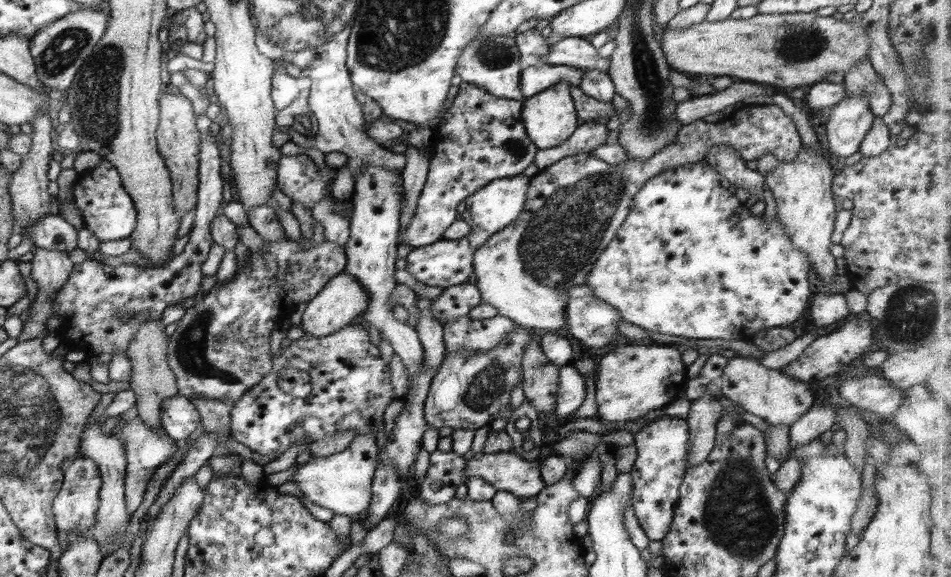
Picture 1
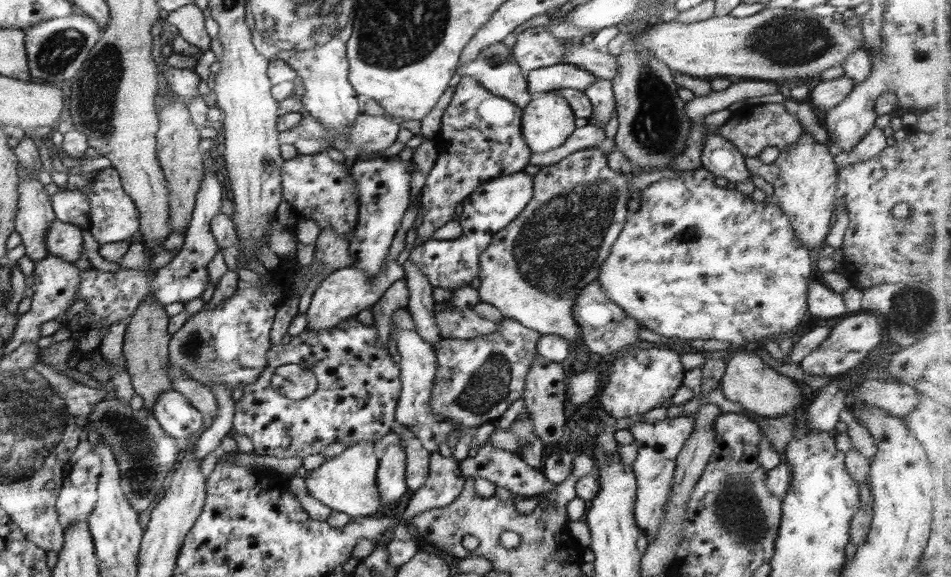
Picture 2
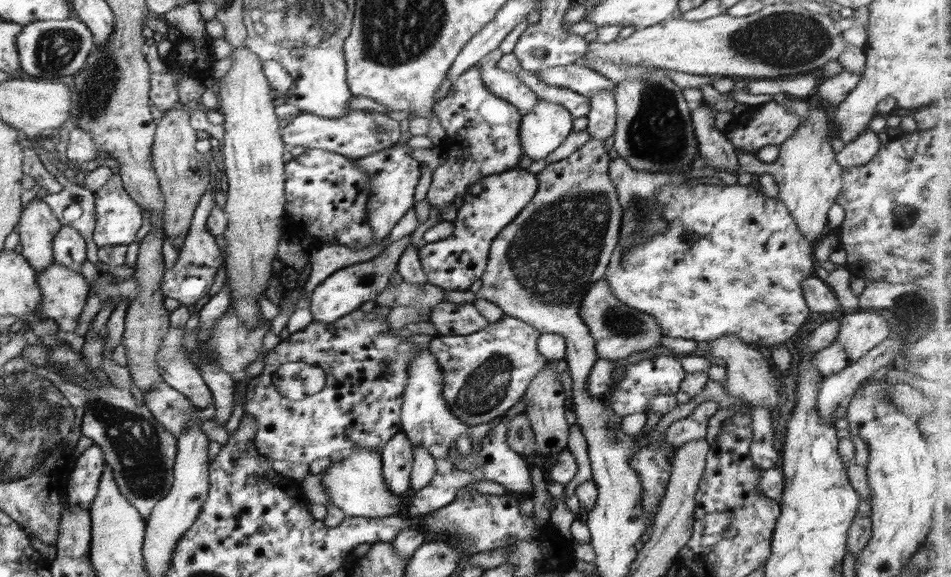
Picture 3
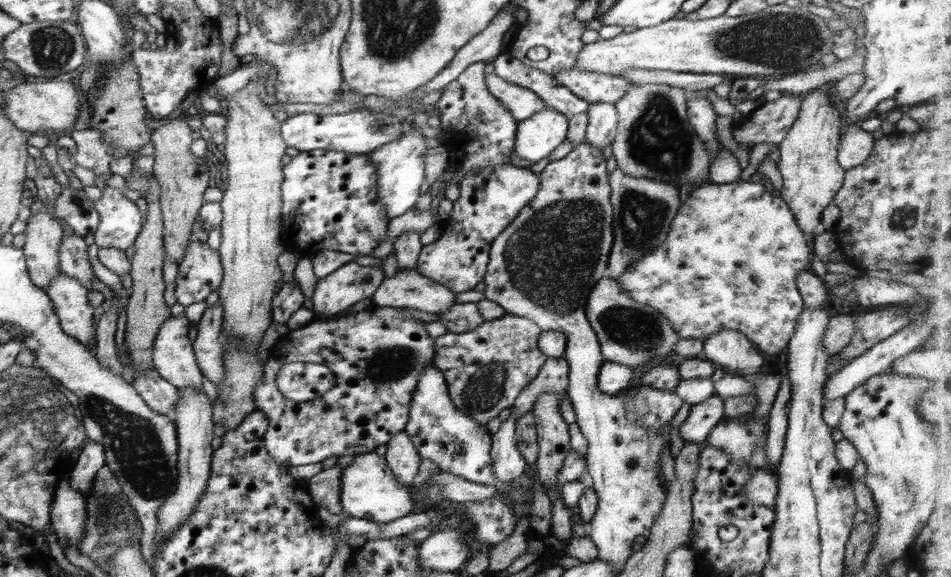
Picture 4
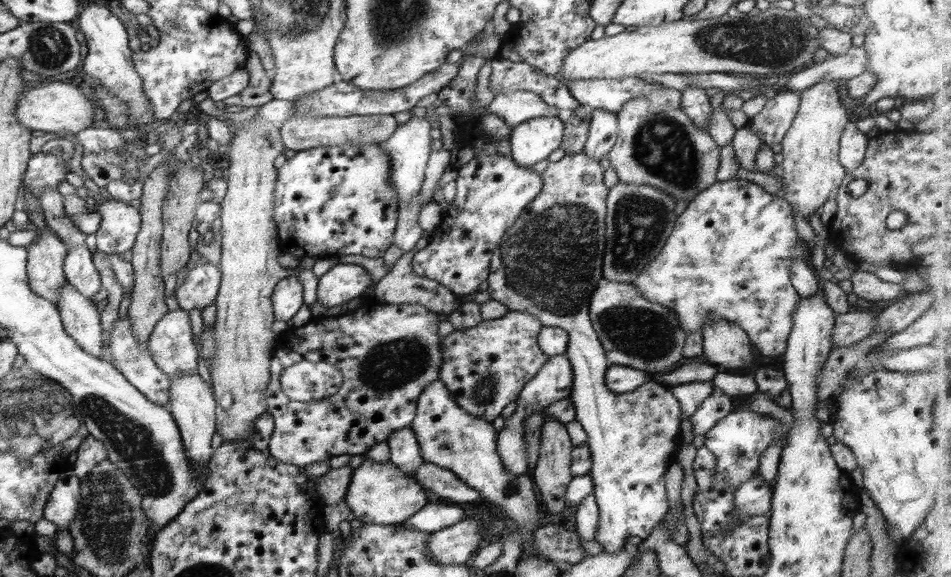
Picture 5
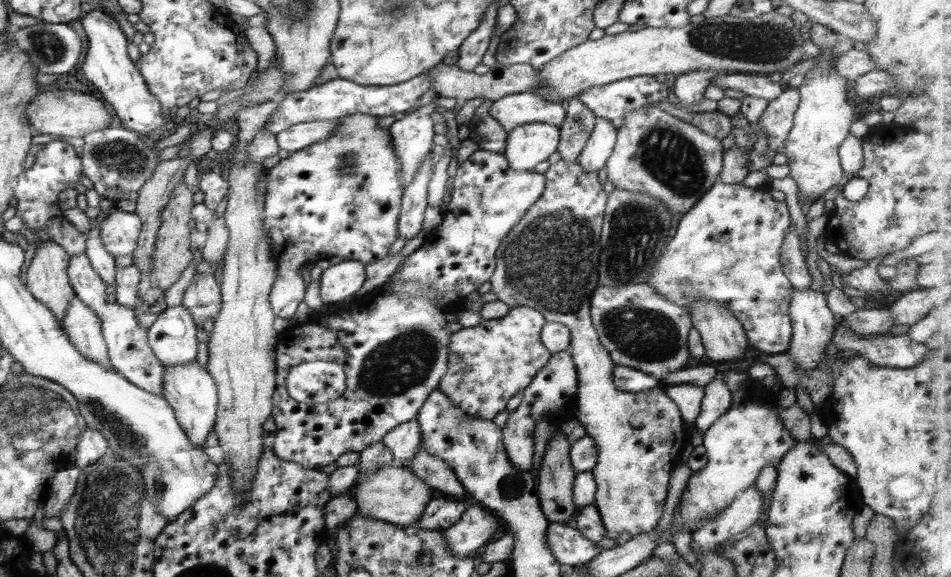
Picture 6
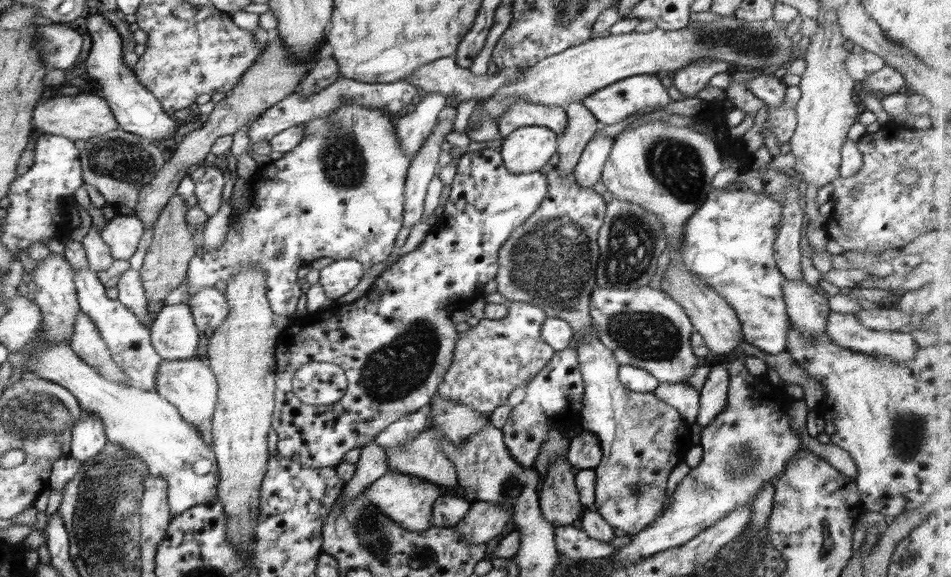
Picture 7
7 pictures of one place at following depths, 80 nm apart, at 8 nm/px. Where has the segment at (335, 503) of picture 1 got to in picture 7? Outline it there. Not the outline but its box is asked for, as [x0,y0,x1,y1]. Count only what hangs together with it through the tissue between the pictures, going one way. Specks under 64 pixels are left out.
[362,471,440,534]

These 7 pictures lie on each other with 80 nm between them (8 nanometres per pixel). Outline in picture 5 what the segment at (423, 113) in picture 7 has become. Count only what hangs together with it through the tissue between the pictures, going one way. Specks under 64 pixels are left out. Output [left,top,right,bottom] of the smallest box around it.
[381,117,434,206]

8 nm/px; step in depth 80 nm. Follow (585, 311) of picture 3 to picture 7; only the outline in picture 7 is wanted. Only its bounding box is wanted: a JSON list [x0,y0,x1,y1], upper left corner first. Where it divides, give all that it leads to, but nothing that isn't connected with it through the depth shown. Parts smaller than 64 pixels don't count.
[589,285,698,384]

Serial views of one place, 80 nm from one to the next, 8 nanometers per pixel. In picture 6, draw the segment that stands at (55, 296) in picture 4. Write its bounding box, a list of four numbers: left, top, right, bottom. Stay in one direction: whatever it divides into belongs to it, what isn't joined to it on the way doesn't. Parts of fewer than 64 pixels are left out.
[61,295,114,369]

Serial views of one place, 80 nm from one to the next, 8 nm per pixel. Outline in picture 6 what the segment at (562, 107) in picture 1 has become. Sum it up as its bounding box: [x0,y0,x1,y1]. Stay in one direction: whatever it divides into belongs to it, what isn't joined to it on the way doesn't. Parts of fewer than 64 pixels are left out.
[503,123,560,172]

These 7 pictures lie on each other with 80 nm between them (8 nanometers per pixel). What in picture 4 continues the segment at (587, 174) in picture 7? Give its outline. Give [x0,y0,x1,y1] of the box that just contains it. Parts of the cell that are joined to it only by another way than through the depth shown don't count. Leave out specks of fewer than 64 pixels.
[586,103,618,148]

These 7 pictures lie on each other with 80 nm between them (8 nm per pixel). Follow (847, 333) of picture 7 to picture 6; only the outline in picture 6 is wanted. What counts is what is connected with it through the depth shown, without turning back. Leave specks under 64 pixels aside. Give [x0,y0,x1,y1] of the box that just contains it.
[831,319,932,368]

